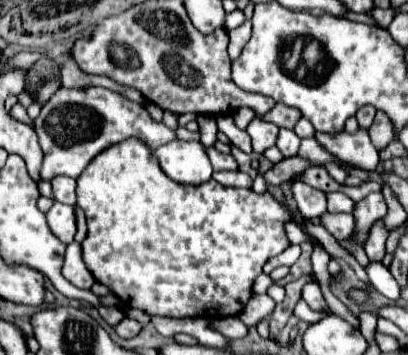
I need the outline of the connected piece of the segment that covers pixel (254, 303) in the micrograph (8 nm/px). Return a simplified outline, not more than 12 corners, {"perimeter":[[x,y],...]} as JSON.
{"perimeter":[[253,294],[239,318],[251,328],[273,314],[267,294]]}

